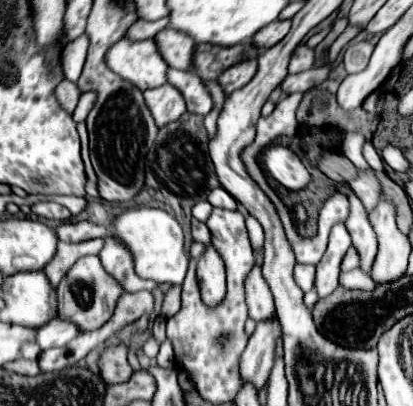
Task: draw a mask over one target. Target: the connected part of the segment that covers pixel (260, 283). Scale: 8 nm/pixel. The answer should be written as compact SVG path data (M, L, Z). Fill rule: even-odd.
M258 266L252 268L252 272L246 280L246 304L250 310L250 318L256 324L266 322L266 320L276 320L274 302L272 302L270 290L266 288L266 282L262 280Z

